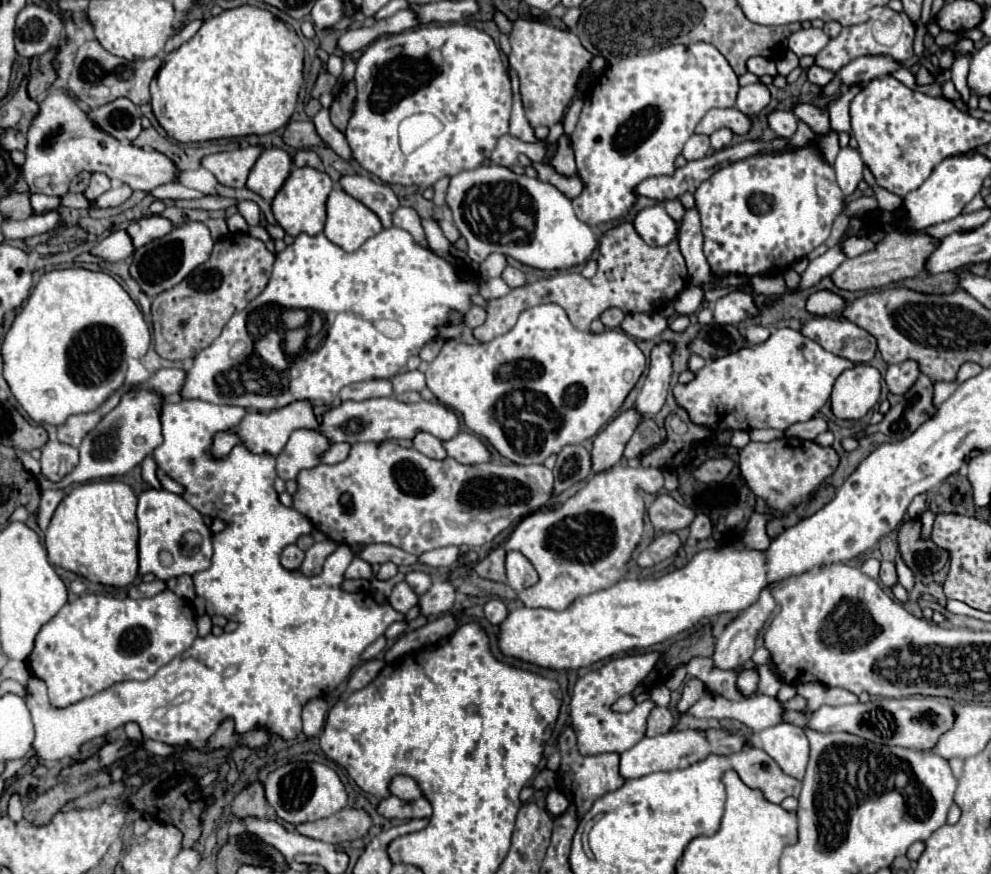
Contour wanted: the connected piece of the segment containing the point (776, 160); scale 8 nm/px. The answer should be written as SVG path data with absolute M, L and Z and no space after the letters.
M809 147L805 149L797 149L797 151L787 151L783 155L761 155L761 157L751 157L751 159L745 159L745 161L737 161L729 167L723 167L719 169L717 173L713 173L707 181L703 181L697 191L695 191L695 203L697 203L697 211L699 211L699 217L701 217L701 227L703 227L703 251L705 251L705 257L713 269L713 273L717 277L725 277L725 275L761 275L761 273L769 273L771 275L783 275L787 273L793 263L797 263L799 259L807 257L813 249L817 249L821 243L827 241L829 233L831 233L831 225L835 221L835 217L843 211L843 193L835 181L835 171Z

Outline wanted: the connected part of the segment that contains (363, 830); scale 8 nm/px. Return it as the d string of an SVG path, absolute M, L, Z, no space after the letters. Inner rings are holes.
M345 807L343 811L335 813L333 817L297 825L297 833L317 839L317 841L337 845L341 841L353 841L355 837L359 839L359 837L367 835L369 827L371 827L371 819L365 811L361 811L361 809L355 811L355 809ZM355 823L357 823L357 833L355 833Z

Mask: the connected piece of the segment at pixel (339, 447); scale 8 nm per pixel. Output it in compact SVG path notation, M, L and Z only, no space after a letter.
M349 443L333 444L330 449L320 456L320 462L325 464L335 464L347 458L351 445Z

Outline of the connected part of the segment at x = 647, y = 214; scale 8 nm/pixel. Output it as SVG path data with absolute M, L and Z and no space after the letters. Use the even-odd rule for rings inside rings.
M663 205L641 209L633 221L633 227L639 237L651 247L667 245L671 239L677 237L677 223L665 213Z

